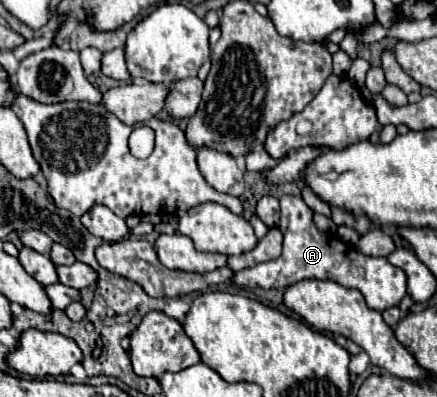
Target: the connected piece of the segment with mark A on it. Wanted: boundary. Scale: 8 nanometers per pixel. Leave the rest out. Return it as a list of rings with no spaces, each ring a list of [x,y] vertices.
[[[282,196],[282,218],[280,218],[280,232],[284,234],[284,250],[280,258],[256,264],[252,268],[240,270],[234,274],[234,282],[248,288],[286,288],[298,280],[306,278],[320,278],[320,280],[334,280],[344,288],[360,290],[366,304],[372,310],[386,310],[398,306],[400,300],[406,296],[406,274],[402,268],[392,266],[386,258],[372,258],[356,252],[354,246],[340,242],[340,238],[320,232],[312,222],[312,210],[304,204],[300,196]]]

